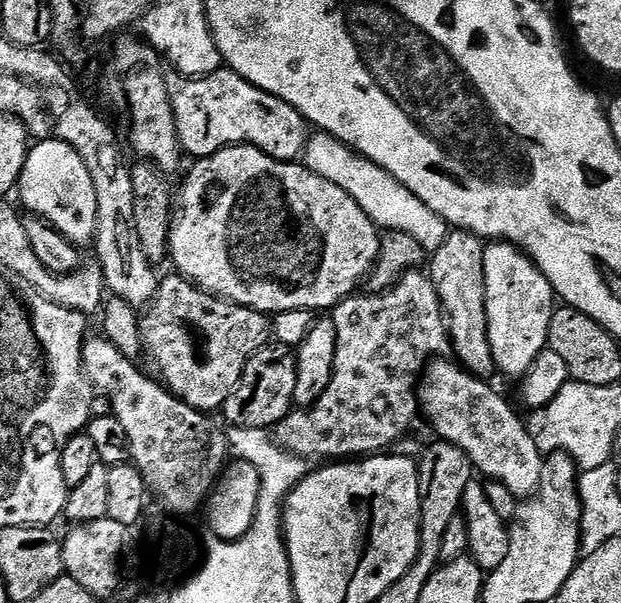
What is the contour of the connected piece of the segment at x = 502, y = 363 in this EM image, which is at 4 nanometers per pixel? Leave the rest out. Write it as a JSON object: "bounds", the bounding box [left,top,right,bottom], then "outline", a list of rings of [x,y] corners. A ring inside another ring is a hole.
{"bounds":[484,243,556,379],"outline":[[[490,243],[484,251],[484,275],[486,276],[486,311],[488,313],[488,343],[492,347],[495,370],[506,377],[520,379],[532,367],[536,355],[547,348],[550,320],[556,308],[554,288],[535,266],[533,261],[514,245]]]}

